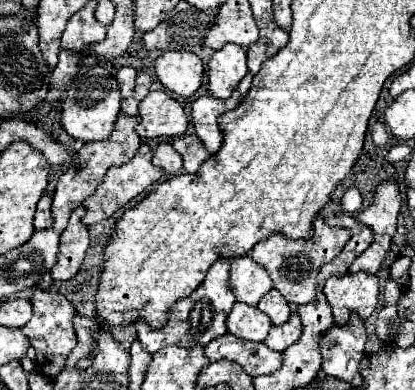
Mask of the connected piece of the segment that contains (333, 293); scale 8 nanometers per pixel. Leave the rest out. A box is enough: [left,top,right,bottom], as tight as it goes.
[324,274,378,324]

